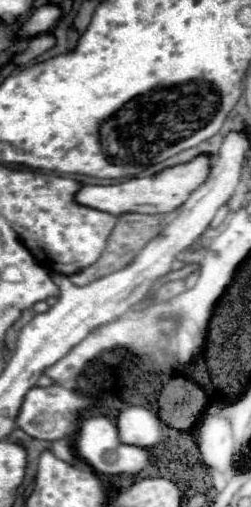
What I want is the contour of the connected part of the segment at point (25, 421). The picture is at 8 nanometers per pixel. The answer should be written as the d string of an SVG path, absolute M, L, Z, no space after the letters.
M48 386L48 388L30 388L24 396L22 408L16 416L16 426L22 428L28 436L38 438L38 440L48 440L56 442L66 438L66 434L72 434L76 430L76 418L82 408L90 406L90 400L80 396L76 390L64 388L64 386Z

